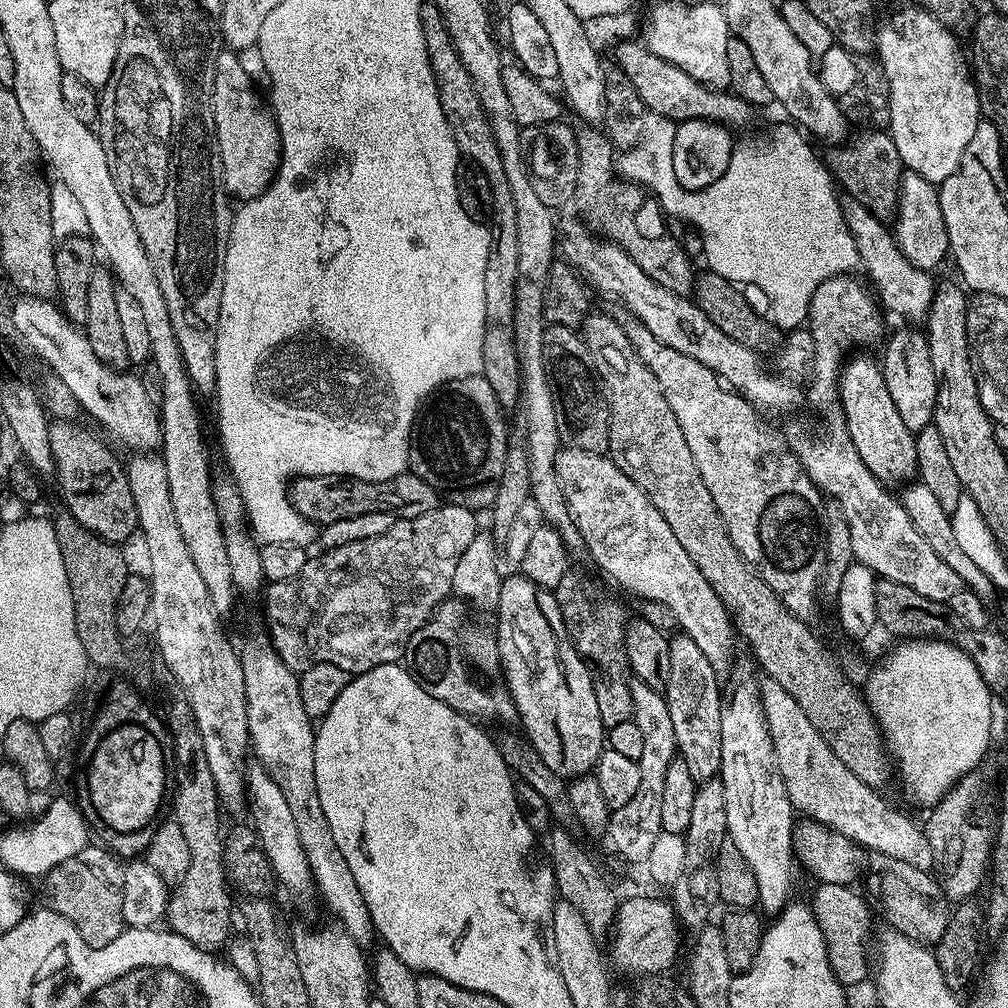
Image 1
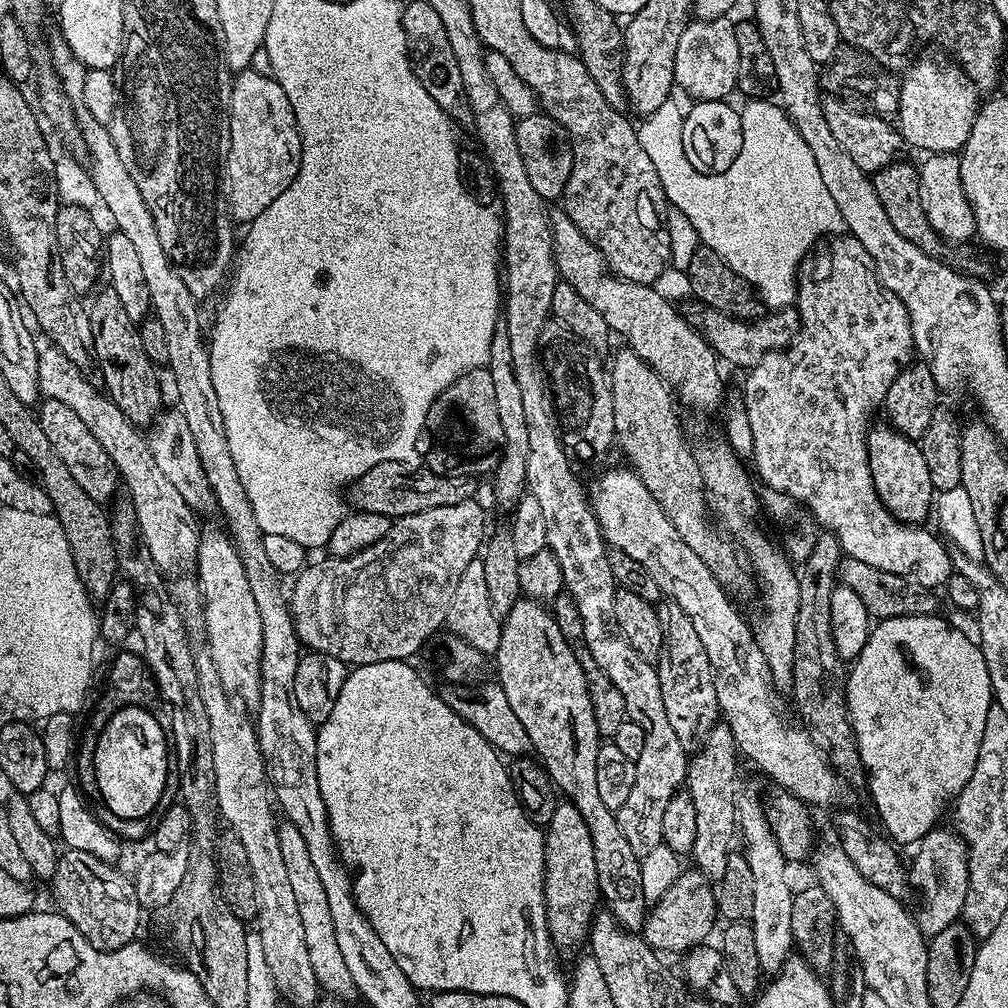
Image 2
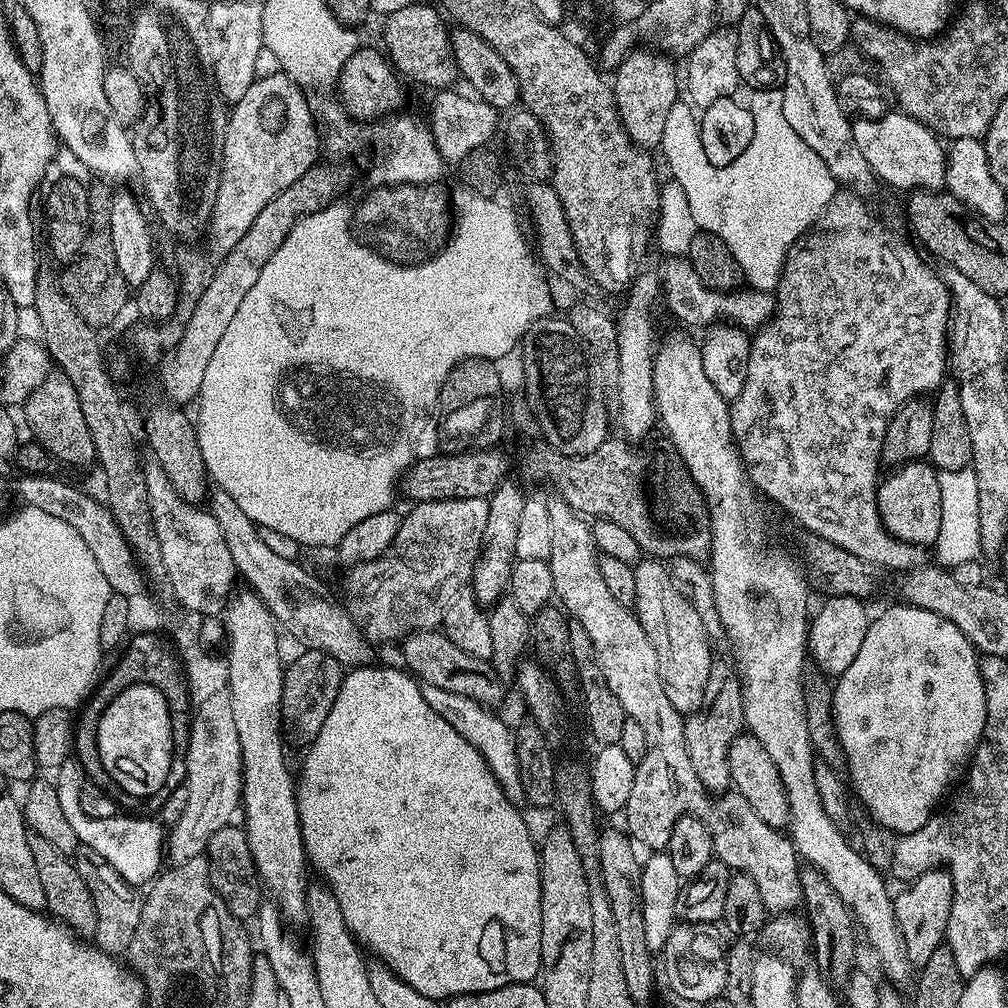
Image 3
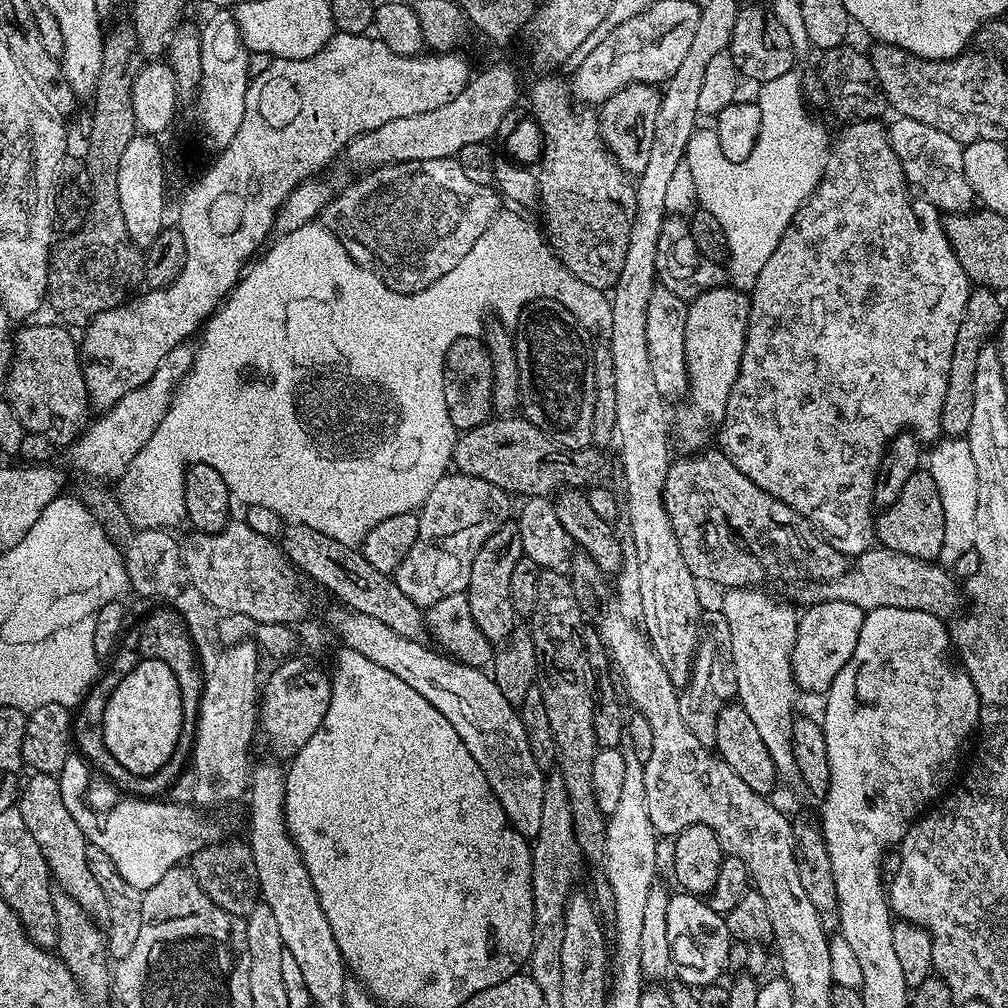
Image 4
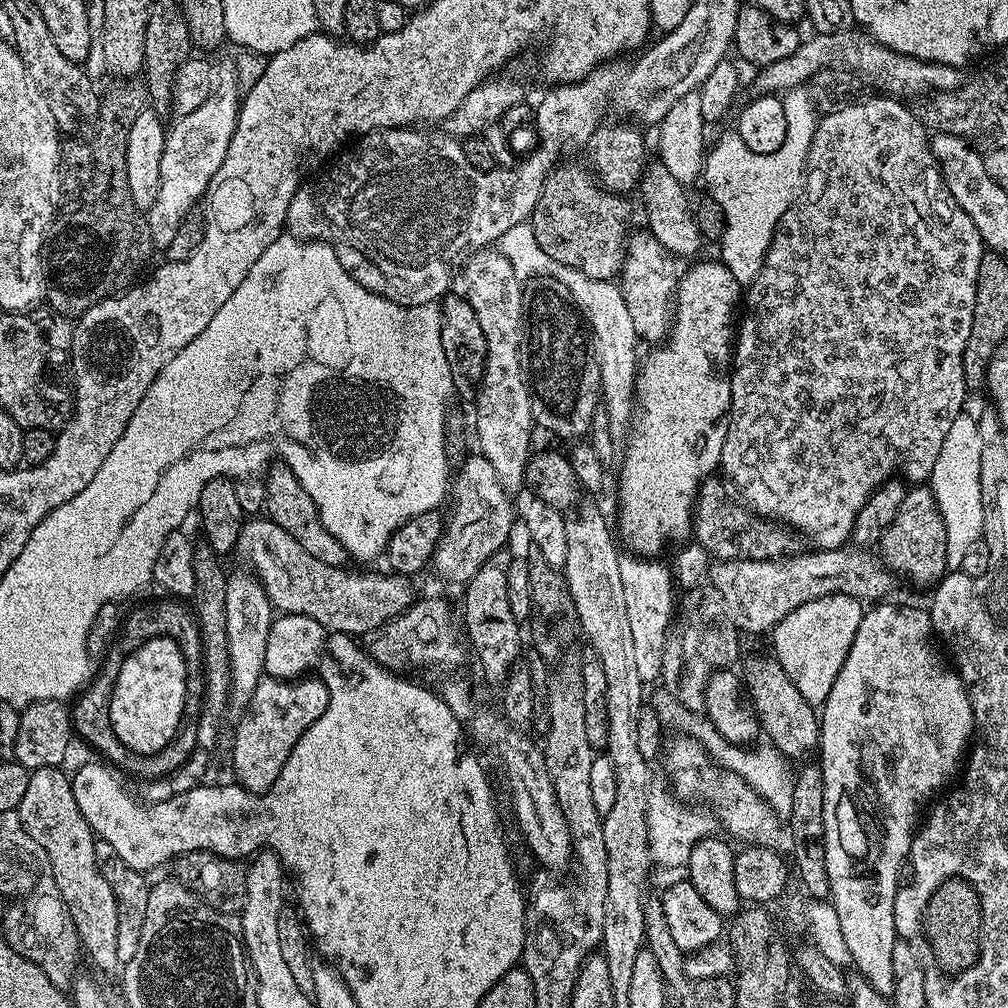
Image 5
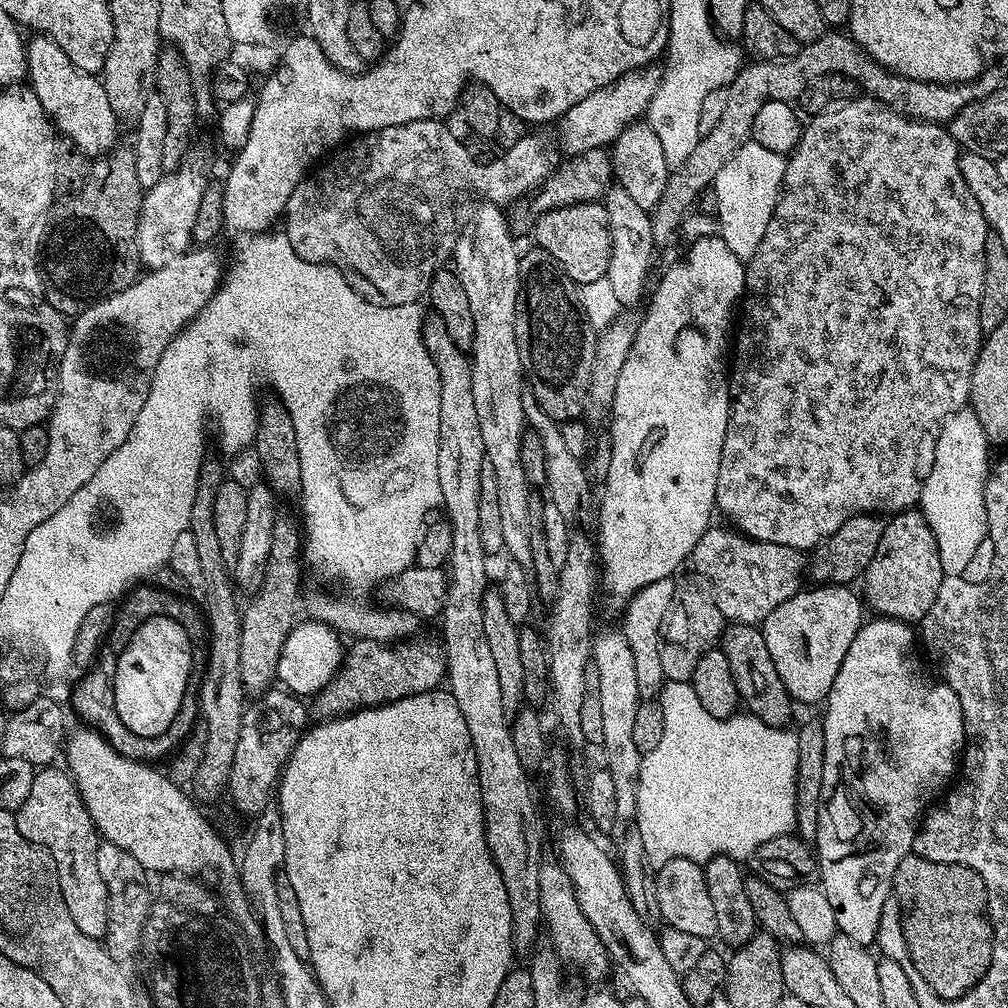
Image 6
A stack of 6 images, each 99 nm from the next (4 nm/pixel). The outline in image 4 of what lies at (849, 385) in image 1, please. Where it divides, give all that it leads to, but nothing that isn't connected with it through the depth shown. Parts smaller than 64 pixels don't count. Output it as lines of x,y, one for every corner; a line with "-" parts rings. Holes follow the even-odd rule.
926,470
910,474
902,494
889,508
875,517
876,540
895,552
913,556
919,560
939,561
942,538
946,534
946,518
942,514
942,498
938,494
938,482

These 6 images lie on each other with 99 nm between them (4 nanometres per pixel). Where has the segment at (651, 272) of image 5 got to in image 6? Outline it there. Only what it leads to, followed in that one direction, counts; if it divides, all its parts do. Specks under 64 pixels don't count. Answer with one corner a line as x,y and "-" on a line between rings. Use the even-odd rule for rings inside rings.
613,186
604,193
602,203
606,214
610,218
610,238
612,239
612,257
606,279
614,289
621,306
636,304
643,301
644,287
648,284
648,275
652,272
652,255
658,252
658,245
654,242
652,218
649,212
642,210
626,190

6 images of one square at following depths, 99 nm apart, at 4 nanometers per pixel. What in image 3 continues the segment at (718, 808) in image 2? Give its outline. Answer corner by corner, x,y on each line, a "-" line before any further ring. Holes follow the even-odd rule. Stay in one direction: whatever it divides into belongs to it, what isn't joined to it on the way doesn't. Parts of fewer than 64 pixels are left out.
739,683
724,684
711,693
703,714
692,714
684,720
684,741
694,762
694,772
709,793
720,794
732,783
730,774
730,742
741,735
744,722
744,690
-
708,712
708,713
707,713
-
705,715
705,716
704,716
-
725,787
725,788
724,788

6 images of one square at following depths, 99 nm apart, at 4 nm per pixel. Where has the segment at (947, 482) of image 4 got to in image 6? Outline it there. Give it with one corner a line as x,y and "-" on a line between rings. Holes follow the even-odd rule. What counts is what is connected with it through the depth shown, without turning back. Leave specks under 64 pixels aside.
968,406
958,409
942,426
936,443
936,461
920,495
919,511
924,513
938,542
940,561
945,573
949,576
964,575
966,565
970,562
970,557
974,555
974,550
978,550
980,543
988,536
988,519
984,505
984,484
988,480
990,471
988,448
990,449
990,441
988,435
982,430
982,422
978,422
978,414
974,414

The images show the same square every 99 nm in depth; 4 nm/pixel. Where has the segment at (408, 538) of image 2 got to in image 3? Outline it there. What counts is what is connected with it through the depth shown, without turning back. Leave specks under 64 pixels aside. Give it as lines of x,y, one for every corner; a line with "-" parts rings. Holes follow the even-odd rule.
483,496
452,498
449,500
421,500
403,513
400,529
387,550
378,558
355,565
348,576
346,607
356,619
364,637
376,640
399,641
405,636
421,632
423,628
435,629
443,621
444,608
451,604
461,590
471,581
472,565
484,543
488,502

